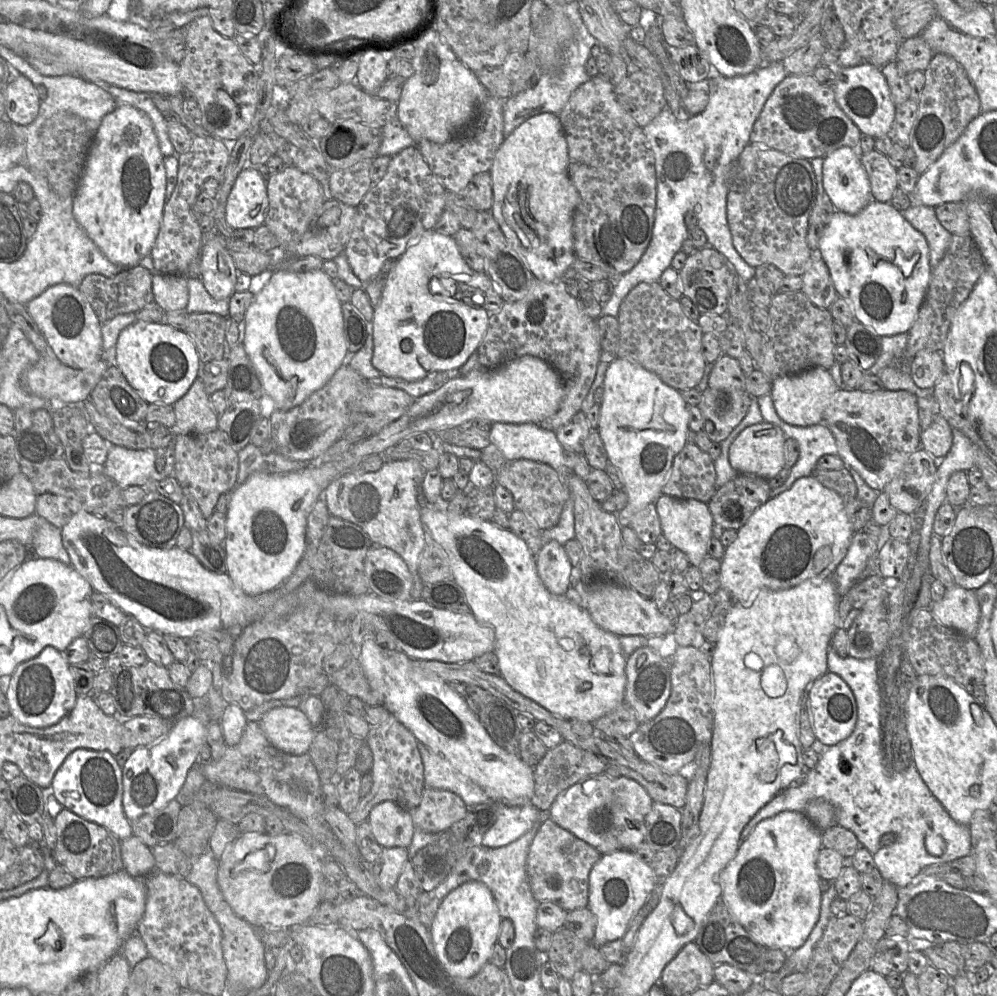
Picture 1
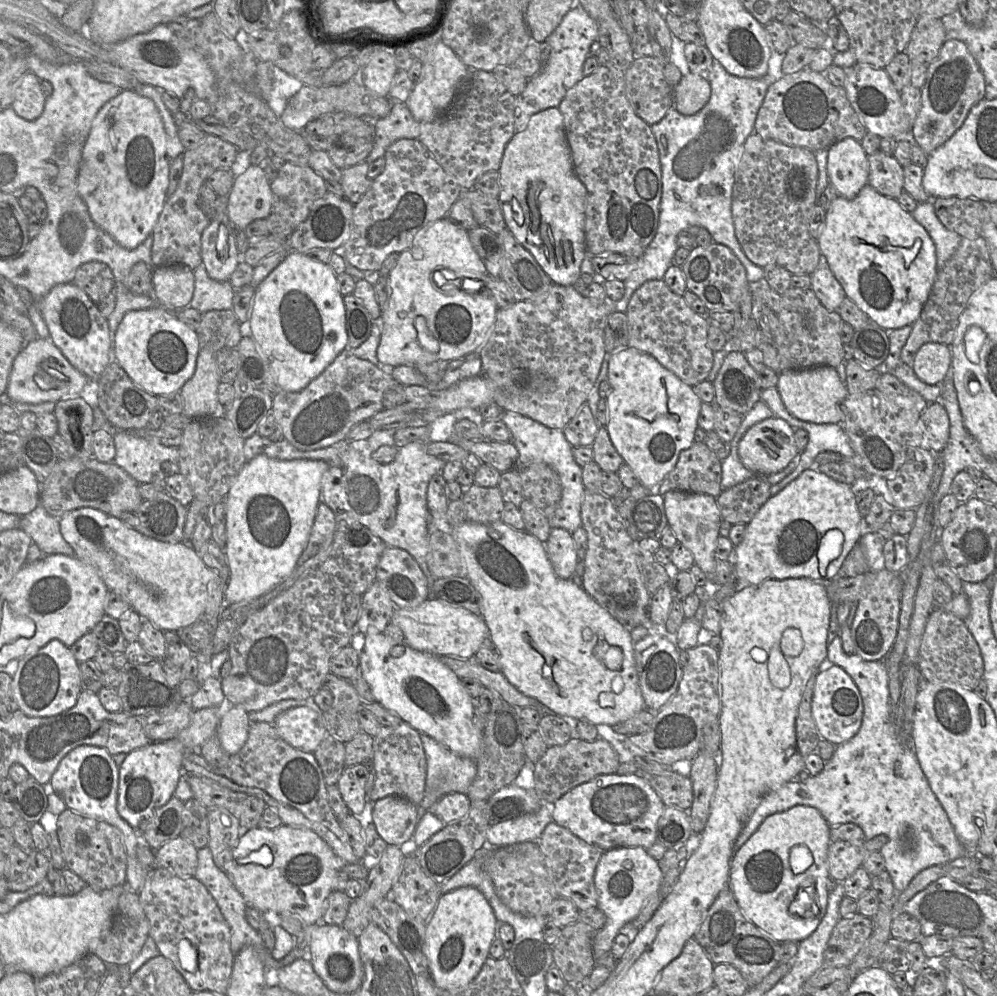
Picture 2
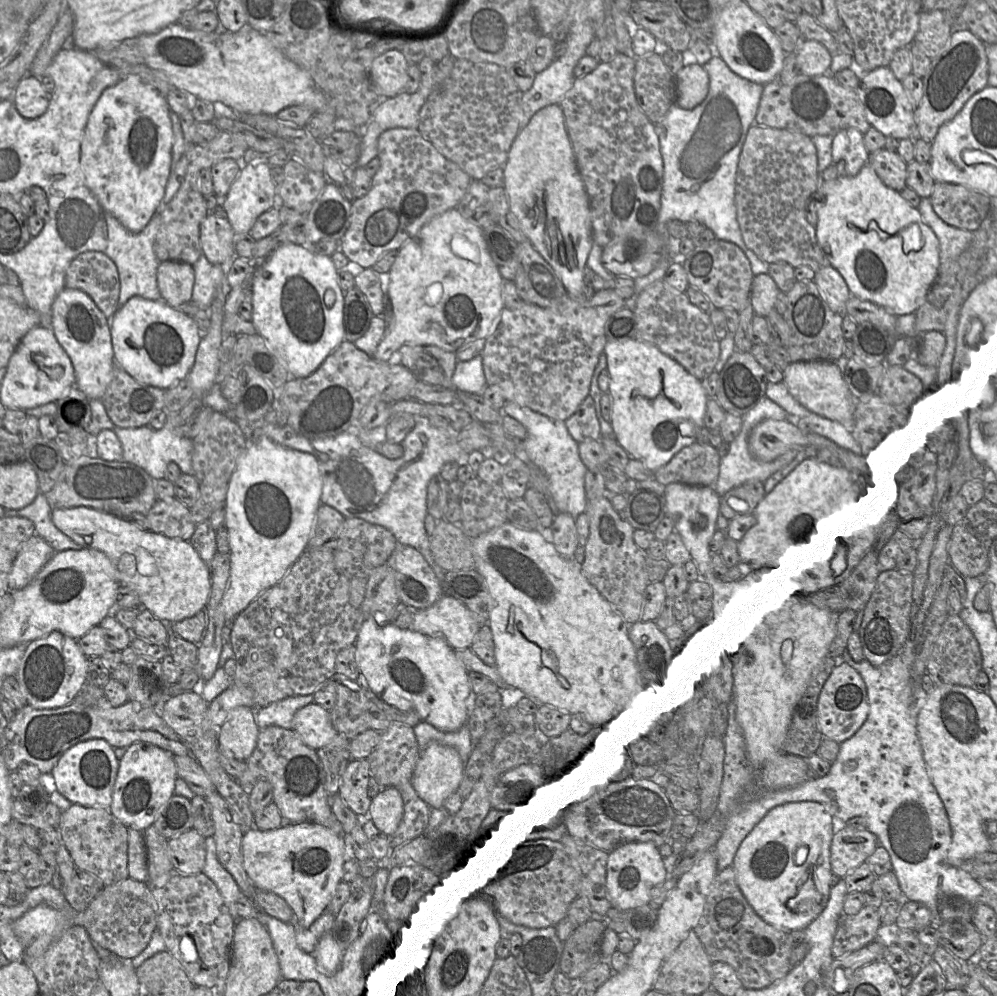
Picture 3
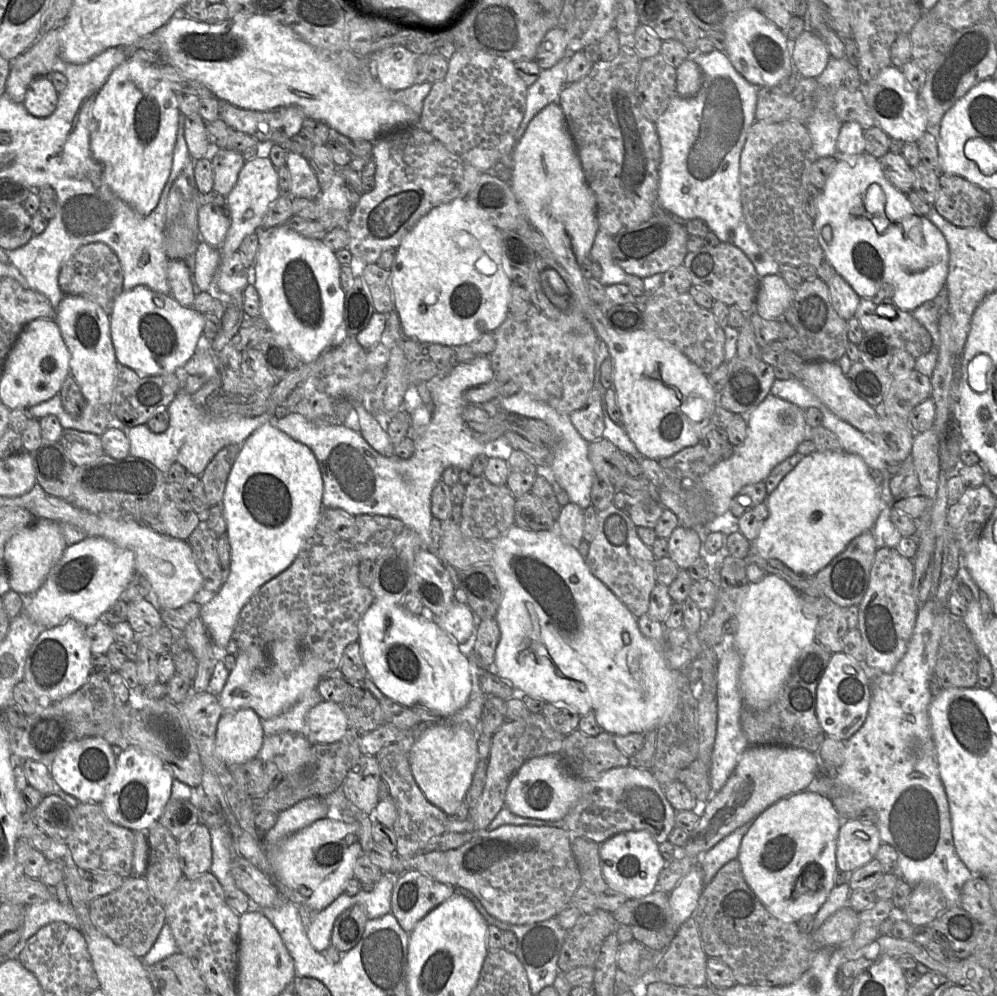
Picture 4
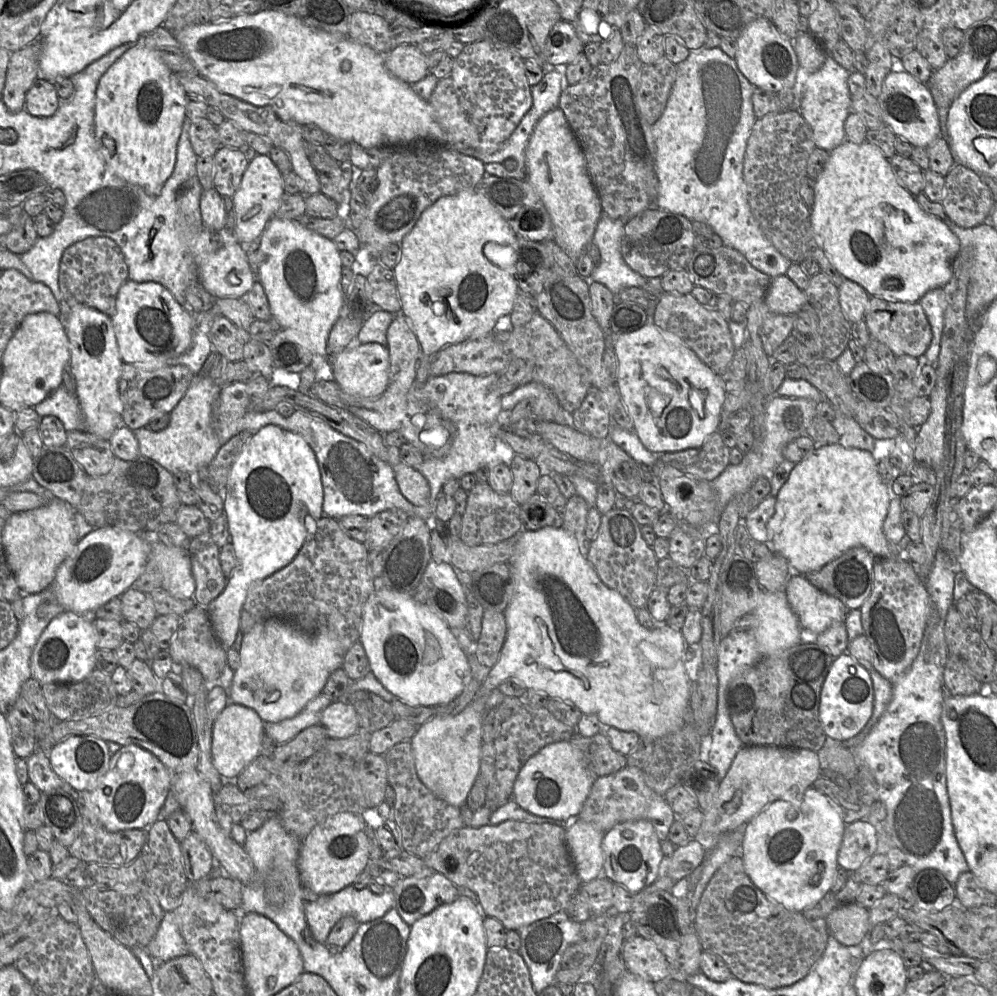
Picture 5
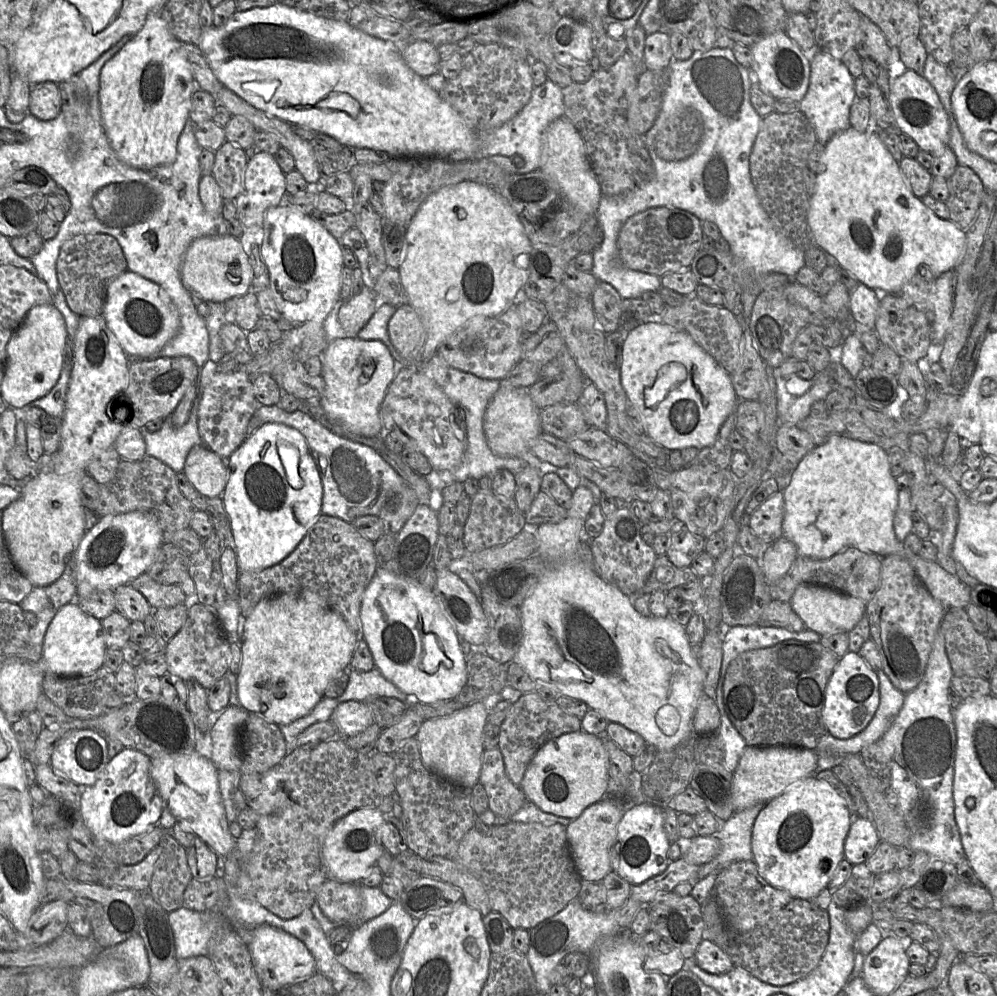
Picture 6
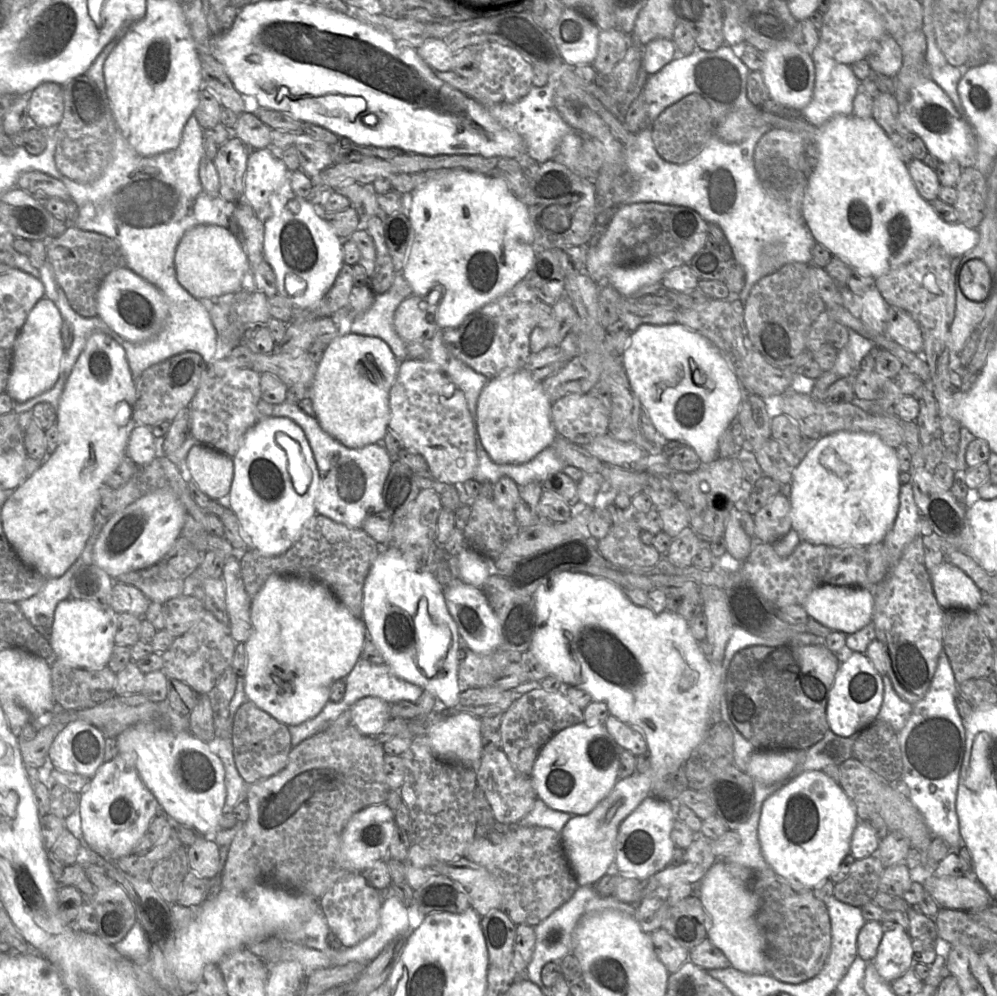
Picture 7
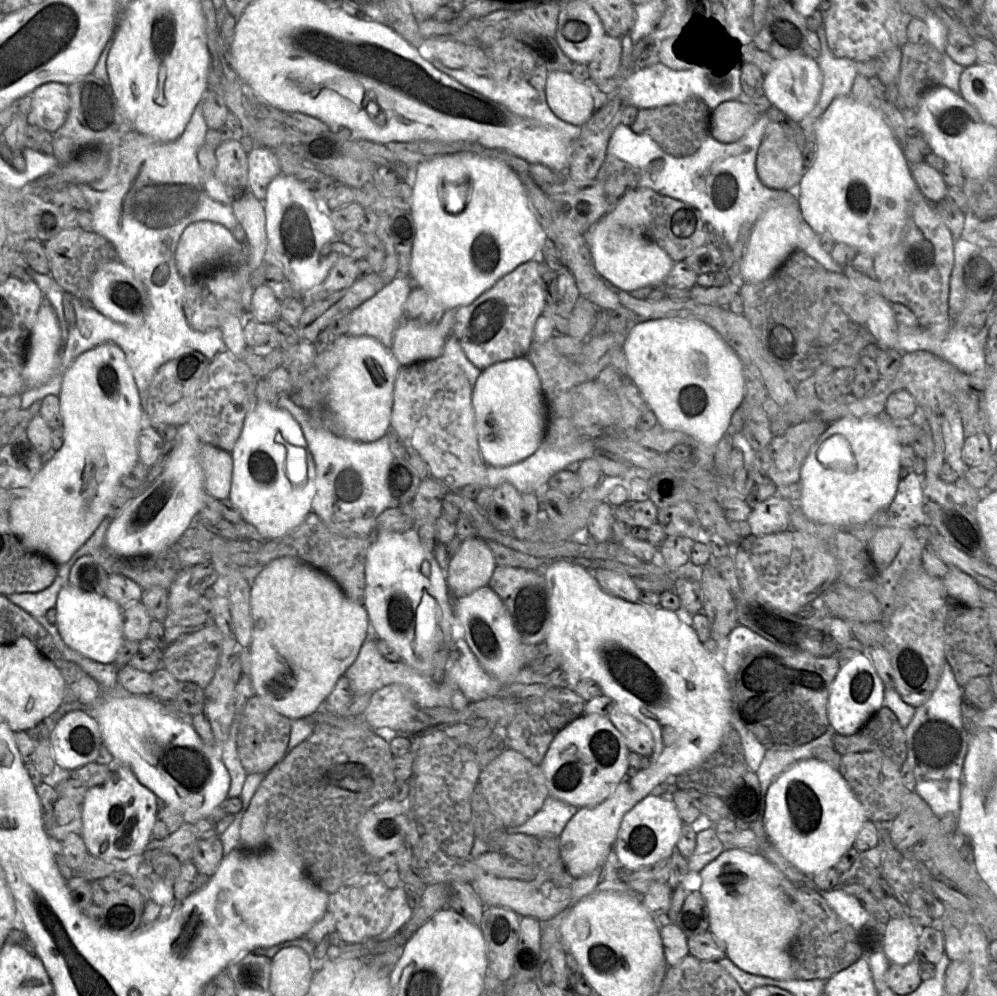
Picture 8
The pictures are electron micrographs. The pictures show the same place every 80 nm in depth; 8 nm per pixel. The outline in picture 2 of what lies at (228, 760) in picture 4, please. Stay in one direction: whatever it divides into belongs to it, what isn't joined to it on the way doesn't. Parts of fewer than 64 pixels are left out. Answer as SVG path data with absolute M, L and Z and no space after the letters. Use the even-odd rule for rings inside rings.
M231 705L221 717L217 735L228 755L239 752L247 741L251 723L248 715L243 708Z

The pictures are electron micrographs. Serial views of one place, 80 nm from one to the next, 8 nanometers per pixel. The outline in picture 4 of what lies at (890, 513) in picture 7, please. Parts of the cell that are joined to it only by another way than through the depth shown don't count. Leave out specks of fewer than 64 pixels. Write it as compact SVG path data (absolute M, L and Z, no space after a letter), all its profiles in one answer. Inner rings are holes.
M816 451L805 456L787 474L778 487L766 499L769 515L751 547L765 559L777 559L798 575L814 577L850 542L867 530L871 530L879 517L883 503L871 470L857 454L837 451Z

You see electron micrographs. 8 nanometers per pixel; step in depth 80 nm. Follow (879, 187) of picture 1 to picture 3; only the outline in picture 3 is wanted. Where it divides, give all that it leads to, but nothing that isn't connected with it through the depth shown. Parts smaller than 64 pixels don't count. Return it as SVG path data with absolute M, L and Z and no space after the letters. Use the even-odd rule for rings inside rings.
M885 148L869 155L868 164L889 188L901 192L907 187L907 163L898 153Z

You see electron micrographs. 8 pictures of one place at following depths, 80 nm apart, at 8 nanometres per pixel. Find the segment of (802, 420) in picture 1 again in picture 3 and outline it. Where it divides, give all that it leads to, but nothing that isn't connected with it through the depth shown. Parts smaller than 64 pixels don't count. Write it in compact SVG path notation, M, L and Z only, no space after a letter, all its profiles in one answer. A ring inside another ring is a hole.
M794 362L783 370L783 374L783 382L788 387L789 392L805 408L817 415L837 421L848 429L853 428L857 400L849 390L836 362Z

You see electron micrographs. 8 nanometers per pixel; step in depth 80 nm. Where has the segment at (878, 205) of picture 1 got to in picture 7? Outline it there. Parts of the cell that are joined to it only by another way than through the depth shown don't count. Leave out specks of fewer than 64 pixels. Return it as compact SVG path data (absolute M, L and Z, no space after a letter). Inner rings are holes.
M853 115L834 116L823 125L814 127L811 140L816 141L819 146L819 161L811 175L808 175L807 186L802 201L802 220L816 243L823 245L834 257L839 258L850 269L854 269L862 275L877 279L895 268L918 259L934 247L941 249L950 257L958 257L964 256L978 244L980 236L977 229L969 228L962 223L948 223L943 221L935 213L931 203L919 194L909 174L907 164L898 156L888 134L872 117L863 119Z

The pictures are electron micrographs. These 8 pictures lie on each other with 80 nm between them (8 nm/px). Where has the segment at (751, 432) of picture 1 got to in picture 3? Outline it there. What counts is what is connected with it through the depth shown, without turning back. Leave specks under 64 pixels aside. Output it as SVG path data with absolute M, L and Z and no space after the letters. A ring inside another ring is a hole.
M768 419L752 430L748 448L754 458L770 462L798 445L808 446L807 434L789 421Z

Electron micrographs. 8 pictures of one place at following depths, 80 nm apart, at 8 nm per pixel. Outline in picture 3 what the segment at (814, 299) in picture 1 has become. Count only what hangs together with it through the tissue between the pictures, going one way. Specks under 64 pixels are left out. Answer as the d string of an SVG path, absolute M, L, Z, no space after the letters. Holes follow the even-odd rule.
M827 264L816 272L814 282L829 307L840 315L846 315L846 304L852 294L842 275Z

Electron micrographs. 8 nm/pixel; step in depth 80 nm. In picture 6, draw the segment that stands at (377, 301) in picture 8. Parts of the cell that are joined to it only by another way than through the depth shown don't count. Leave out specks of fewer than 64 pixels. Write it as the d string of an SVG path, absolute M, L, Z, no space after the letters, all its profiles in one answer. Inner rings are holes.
M380 302L369 321L358 332L358 338L362 340L379 340L386 345L392 357L400 366L405 364L402 356L397 352L390 341L388 323L394 314L396 307L391 304Z

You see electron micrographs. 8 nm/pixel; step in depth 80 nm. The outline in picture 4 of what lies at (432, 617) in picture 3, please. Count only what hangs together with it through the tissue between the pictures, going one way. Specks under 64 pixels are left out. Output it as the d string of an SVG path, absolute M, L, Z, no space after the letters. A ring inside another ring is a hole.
M454 602L445 614L433 618L458 644L466 643L475 628L474 614L464 603Z

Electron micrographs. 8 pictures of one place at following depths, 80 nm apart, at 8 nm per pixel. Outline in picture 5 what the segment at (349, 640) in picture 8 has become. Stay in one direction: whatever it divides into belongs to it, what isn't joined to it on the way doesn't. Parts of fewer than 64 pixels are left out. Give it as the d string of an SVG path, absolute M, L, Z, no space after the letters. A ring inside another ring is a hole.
M283 619L258 623L242 635L239 667L232 680L231 703L254 710L264 723L292 718L322 693L330 674L342 667L346 652L336 635L326 628L308 634Z

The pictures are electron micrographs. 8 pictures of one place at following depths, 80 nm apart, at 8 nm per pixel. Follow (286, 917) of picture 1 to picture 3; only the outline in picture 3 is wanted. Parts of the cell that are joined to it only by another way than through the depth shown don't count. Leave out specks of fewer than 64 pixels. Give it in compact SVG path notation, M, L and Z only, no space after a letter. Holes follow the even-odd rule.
M311 822L284 823L267 831L252 828L243 835L241 852L244 871L254 887L283 898L303 928L308 928L328 908L342 881L346 862L344 838Z

